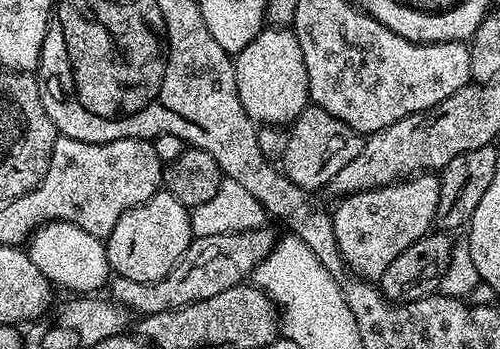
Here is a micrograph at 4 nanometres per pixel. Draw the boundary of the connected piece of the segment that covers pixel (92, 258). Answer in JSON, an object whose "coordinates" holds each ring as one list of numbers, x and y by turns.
{"coordinates":[[48,221,32,232,26,242,25,251,33,259,37,271,45,275,52,286,68,289,71,295,95,295,108,284,112,276,111,265,107,262,107,246,100,238,81,231,73,223]]}

